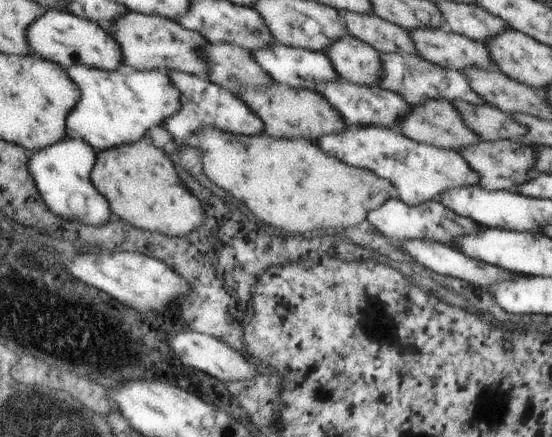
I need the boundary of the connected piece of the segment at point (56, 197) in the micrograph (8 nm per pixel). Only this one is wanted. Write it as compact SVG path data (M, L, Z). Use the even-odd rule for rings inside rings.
M70 135L55 145L32 153L28 168L35 177L39 191L56 215L76 219L84 225L102 227L108 225L115 214L111 203L95 187L92 173L97 164L96 149L82 138Z

